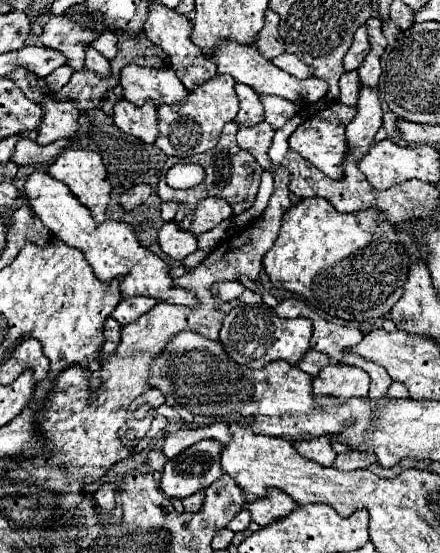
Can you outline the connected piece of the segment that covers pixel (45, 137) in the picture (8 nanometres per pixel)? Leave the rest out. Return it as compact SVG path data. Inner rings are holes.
M28 70L28 81L34 90L40 90L42 102L42 122L38 126L38 144L50 144L58 138L74 138L78 132L78 116L80 112L76 110L74 102L64 102L64 100L54 100L54 94L48 90L44 78L36 78L32 70Z

